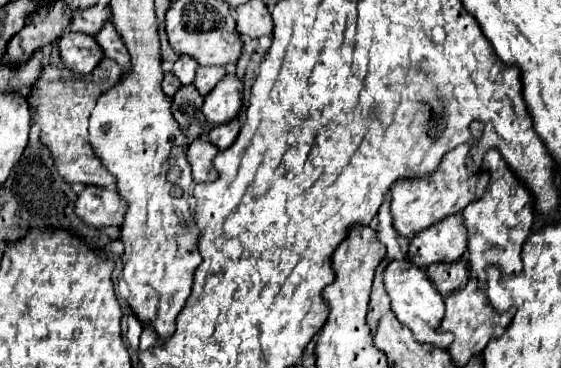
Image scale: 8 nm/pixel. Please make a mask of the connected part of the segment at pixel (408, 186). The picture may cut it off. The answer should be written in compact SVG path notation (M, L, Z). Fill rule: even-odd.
M460 144L448 154L444 154L438 170L434 170L432 174L424 178L402 178L400 182L394 182L390 186L390 194L392 194L390 212L392 212L394 228L400 236L412 238L418 232L440 222L442 218L462 212L486 188L488 174L472 174L466 168L468 150L470 150L468 144Z

